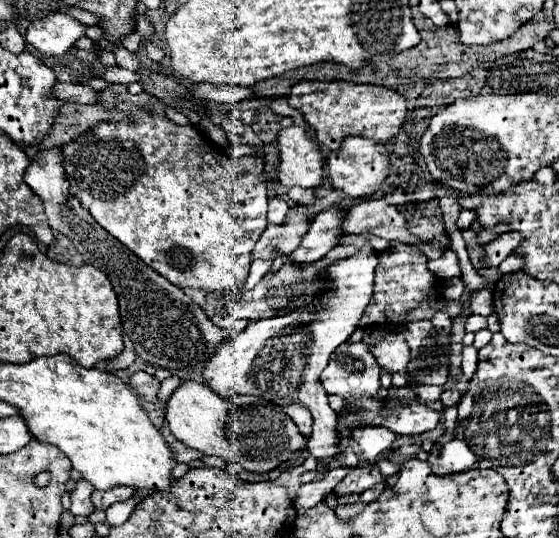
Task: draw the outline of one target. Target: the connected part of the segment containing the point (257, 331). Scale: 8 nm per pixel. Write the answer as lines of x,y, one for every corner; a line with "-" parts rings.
367,243
367,245
363,245
363,249
357,255
343,259
343,261
337,261
335,265
329,267
329,283
335,289
321,297
321,305
299,307
299,309
293,309
293,311
279,315
279,317
271,317
271,319
263,319
263,321
251,321
249,327
239,337
231,339
229,343
223,343
217,349
217,353
211,357
211,361
205,365
205,369
203,369
205,385
209,385
211,391
215,391
221,397
257,395
257,397
263,397
263,399
277,403
281,407
291,405
291,403
305,405
313,413
313,433
311,433
311,439
307,443
307,451
315,459
331,459
331,457
339,455
341,453
341,449
339,449
341,437
337,435
337,429
335,429
339,415
329,407
325,389
321,387
321,381
319,381
319,375
327,367
329,355
341,343
345,343
351,337
351,333
357,329
357,323
359,323
359,319
361,319
361,315
363,315
371,295
373,295
373,271
375,271
377,263
379,263
377,253

